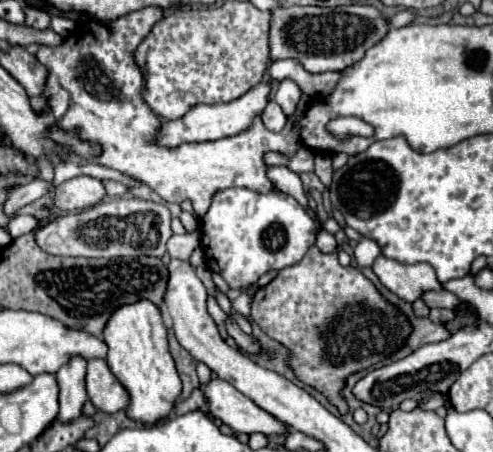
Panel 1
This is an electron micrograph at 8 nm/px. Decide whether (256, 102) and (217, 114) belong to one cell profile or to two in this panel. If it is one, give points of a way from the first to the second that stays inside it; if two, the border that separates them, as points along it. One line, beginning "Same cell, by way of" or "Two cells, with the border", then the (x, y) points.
Same cell, by way of (237, 108)

